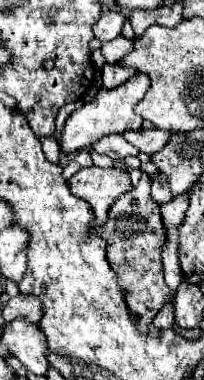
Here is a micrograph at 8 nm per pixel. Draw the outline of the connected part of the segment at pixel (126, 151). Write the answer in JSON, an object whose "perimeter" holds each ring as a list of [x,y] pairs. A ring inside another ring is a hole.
{"perimeter":[[[107,135],[107,137],[99,139],[99,141],[95,141],[93,149],[97,153],[109,155],[115,163],[121,163],[127,155],[137,155],[139,153],[139,149],[135,145],[131,145],[131,143],[127,143],[123,139],[123,135]]]}

